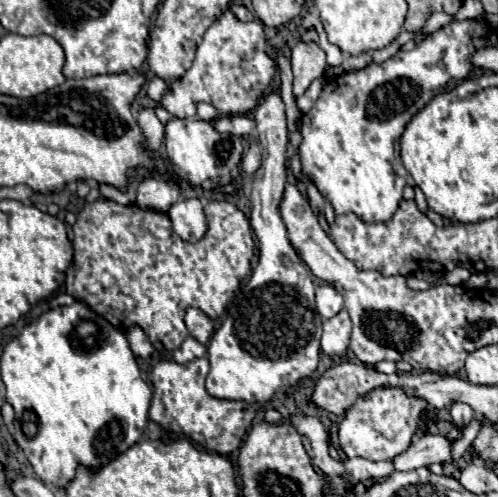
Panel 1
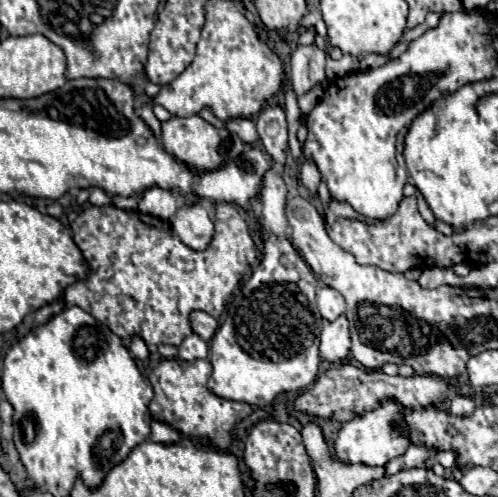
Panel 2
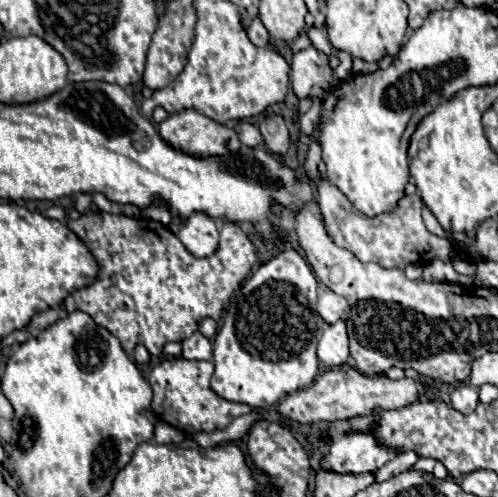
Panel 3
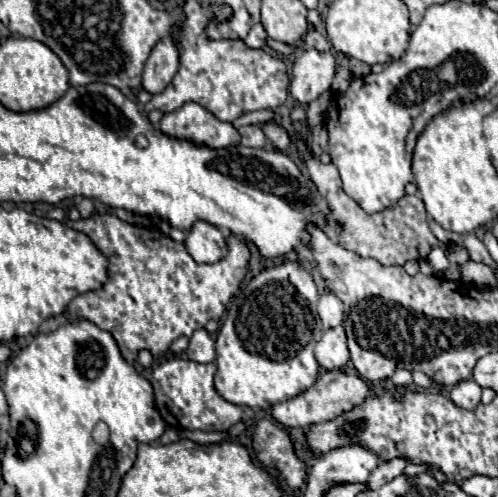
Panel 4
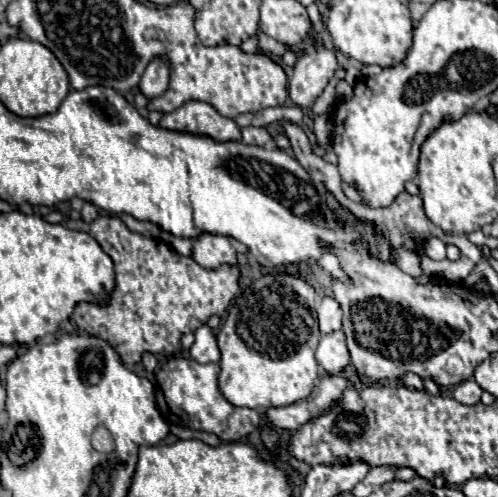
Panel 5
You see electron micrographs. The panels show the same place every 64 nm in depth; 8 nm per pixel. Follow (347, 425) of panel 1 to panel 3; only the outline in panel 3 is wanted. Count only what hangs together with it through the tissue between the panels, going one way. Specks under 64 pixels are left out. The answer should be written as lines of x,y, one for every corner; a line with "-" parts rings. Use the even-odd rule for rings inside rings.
342,434
330,444
328,454
320,460
318,470
338,474
370,474
398,452
376,444
372,434

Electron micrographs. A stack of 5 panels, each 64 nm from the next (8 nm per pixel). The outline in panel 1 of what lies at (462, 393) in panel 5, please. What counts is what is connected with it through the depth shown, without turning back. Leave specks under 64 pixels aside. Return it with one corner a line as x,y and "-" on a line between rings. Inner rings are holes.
454,402
452,408
450,408
450,414
452,414
452,420
456,424
460,424
460,426
466,426
476,416
474,410
468,404
464,404
464,402

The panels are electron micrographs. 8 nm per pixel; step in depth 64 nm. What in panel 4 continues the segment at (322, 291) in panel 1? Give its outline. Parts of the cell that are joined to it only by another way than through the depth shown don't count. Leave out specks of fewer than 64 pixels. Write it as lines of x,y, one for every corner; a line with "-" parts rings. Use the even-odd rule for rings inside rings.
322,294
320,302
318,302
318,316
322,320
324,330
336,328
342,324
344,320
344,306
340,304
340,300
334,294

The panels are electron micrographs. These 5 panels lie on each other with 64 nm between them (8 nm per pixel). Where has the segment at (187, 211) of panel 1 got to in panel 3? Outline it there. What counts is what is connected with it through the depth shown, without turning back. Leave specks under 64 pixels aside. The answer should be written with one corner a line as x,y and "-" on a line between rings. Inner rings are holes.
200,212
180,224
178,238
196,258
212,256
220,244
220,232
216,228
216,222
210,216
200,216

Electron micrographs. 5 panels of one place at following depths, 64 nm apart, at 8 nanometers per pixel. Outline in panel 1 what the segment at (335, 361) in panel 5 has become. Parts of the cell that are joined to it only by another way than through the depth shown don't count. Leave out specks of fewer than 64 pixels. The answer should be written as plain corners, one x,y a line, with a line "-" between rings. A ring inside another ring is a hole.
342,310
336,316
324,320
324,332
322,332
322,352
330,358
344,356
350,346
350,318
348,312

